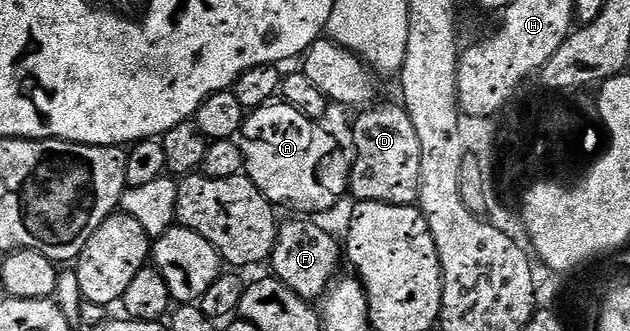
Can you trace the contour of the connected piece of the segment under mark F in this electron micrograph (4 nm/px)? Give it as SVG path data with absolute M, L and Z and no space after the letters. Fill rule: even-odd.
M292 218L279 225L270 257L271 275L282 281L294 294L309 302L316 302L327 292L337 275L336 266L342 258L342 248L320 224L311 224L308 218ZM336 272L336 273L335 273Z

